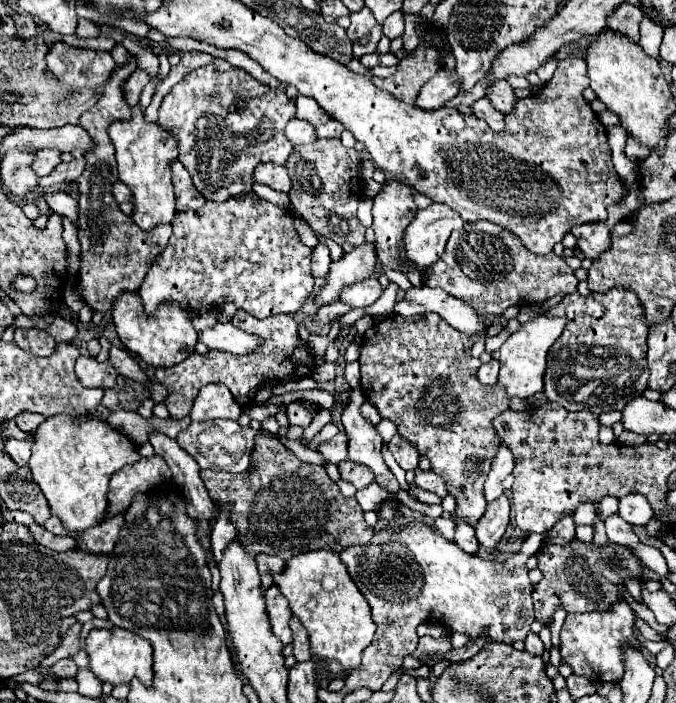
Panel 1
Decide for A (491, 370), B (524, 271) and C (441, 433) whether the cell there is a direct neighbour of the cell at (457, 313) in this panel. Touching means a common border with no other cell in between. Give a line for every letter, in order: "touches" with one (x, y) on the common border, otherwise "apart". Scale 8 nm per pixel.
A: apart
B: touches (460, 299)
C: touches (439, 316)

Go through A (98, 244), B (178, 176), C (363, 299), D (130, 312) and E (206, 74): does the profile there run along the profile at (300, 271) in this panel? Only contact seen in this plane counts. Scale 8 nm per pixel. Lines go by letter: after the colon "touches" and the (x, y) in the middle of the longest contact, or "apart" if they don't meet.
A: touches (156, 256)
B: touches (192, 209)
C: apart
D: touches (161, 304)
E: touches (229, 197)

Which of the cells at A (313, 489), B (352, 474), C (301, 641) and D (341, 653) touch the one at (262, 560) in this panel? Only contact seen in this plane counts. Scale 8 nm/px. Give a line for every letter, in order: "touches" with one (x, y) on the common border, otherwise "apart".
A: touches (272, 555)
B: apart
C: apart
D: touches (278, 573)

